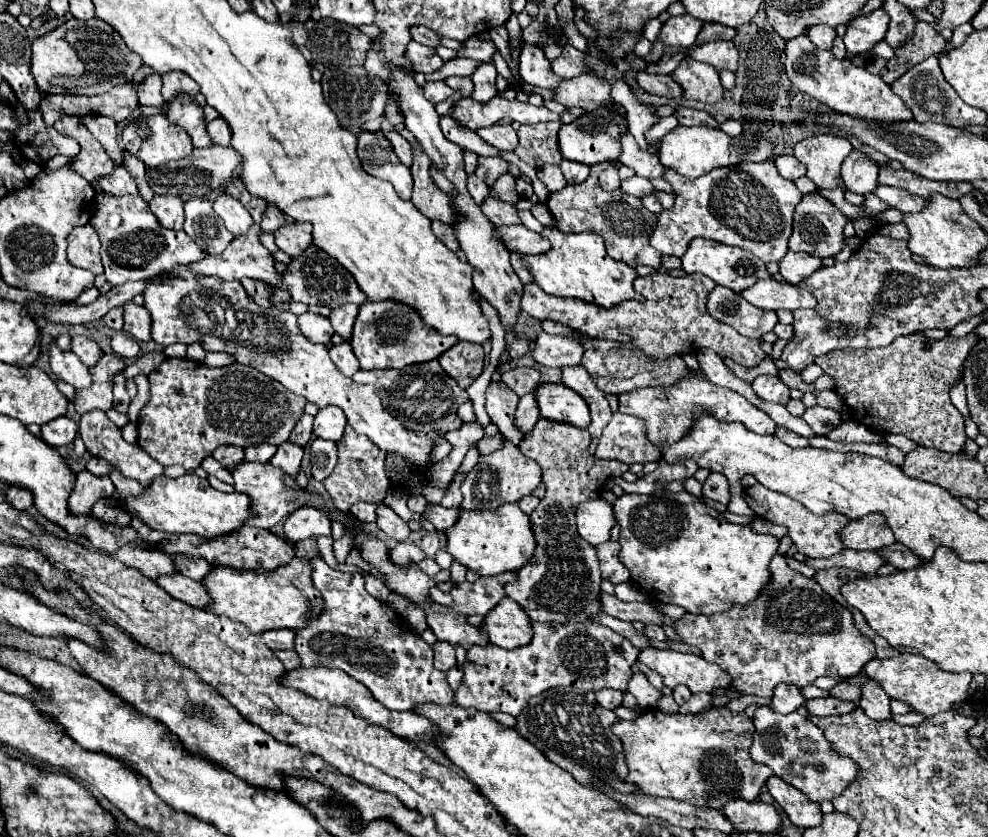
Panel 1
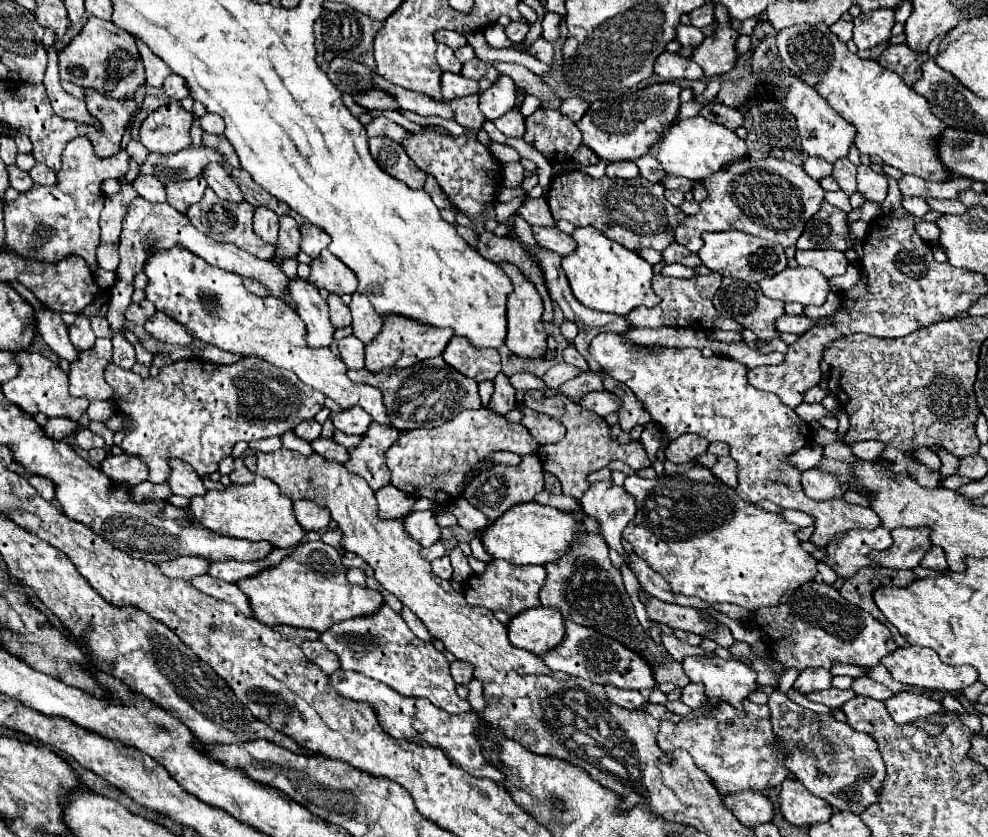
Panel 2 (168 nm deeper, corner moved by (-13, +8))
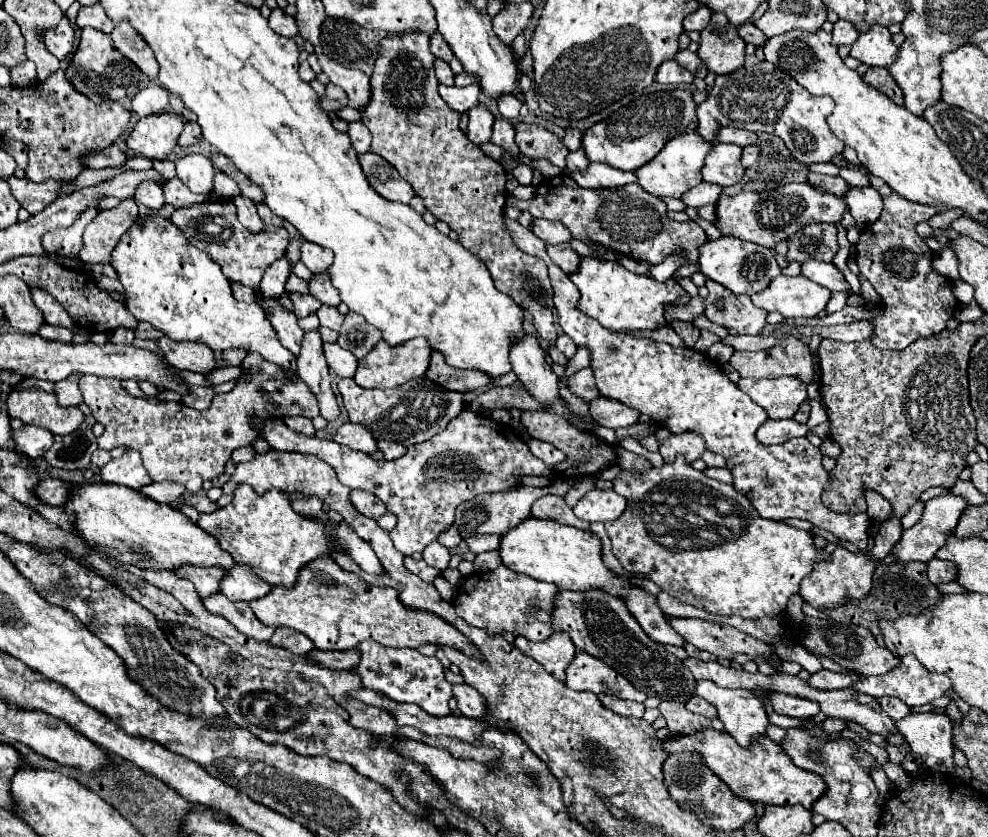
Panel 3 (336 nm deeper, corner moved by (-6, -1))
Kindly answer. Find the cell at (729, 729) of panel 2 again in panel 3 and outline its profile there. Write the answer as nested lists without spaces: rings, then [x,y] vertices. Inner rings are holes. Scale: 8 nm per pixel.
[[[704,729],[686,737],[670,737],[664,741],[668,753],[696,751],[704,757],[706,765],[732,789],[734,795],[762,805],[802,805],[812,809],[814,801],[824,795],[824,779],[816,773],[804,771],[792,763],[784,749],[768,737],[754,741],[748,749],[740,747],[728,733],[718,733],[714,729]]]

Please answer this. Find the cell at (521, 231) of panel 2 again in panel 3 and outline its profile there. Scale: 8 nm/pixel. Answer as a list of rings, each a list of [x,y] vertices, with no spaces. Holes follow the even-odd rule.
[[[506,219],[506,227],[510,229],[514,243],[520,245],[524,253],[532,253],[548,265],[559,324],[577,346],[586,346],[592,351],[590,367],[602,397],[616,399],[650,415],[672,433],[698,431],[704,437],[708,451],[724,455],[726,467],[734,477],[734,489],[748,497],[764,519],[806,519],[812,525],[834,533],[838,539],[854,543],[862,551],[866,549],[870,527],[868,513],[840,515],[824,507],[820,501],[822,489],[830,479],[830,473],[822,467],[820,447],[814,447],[806,437],[790,439],[784,445],[762,445],[756,439],[756,429],[768,419],[766,411],[734,383],[730,383],[718,363],[688,347],[672,347],[668,343],[604,329],[598,321],[578,309],[576,301],[580,299],[580,291],[570,277],[552,263],[546,253],[546,243],[518,221]]]

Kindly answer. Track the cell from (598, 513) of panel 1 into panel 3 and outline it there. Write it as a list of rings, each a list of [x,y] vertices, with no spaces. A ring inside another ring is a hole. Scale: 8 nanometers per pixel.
[[[592,489],[578,501],[574,513],[584,521],[606,523],[618,519],[624,513],[624,509],[626,509],[626,501],[624,497],[614,493],[614,489],[606,489],[606,491]]]

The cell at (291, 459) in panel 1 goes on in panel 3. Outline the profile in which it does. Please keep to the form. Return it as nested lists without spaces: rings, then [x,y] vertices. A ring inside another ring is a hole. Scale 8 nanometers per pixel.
[[[286,417],[284,423],[294,431],[300,431],[304,435],[314,435],[314,425],[308,417]]]

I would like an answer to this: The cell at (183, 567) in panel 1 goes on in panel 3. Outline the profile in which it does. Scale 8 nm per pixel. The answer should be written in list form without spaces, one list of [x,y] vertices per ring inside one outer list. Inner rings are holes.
[[[238,565],[234,575],[230,573],[220,583],[220,593],[224,593],[230,601],[254,601],[264,597],[272,587],[260,581],[246,565]]]

